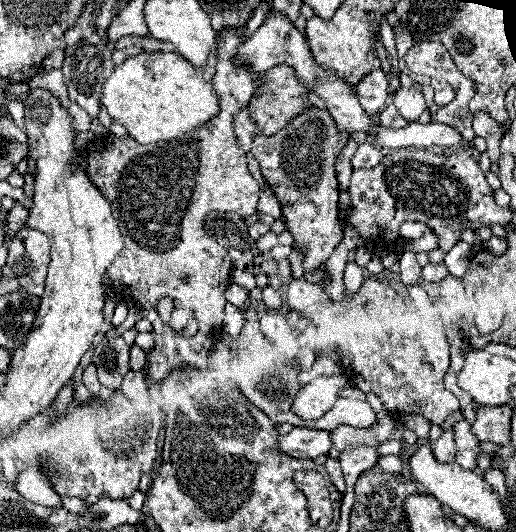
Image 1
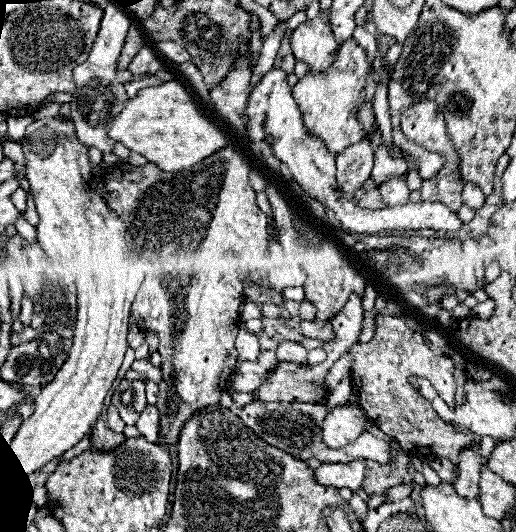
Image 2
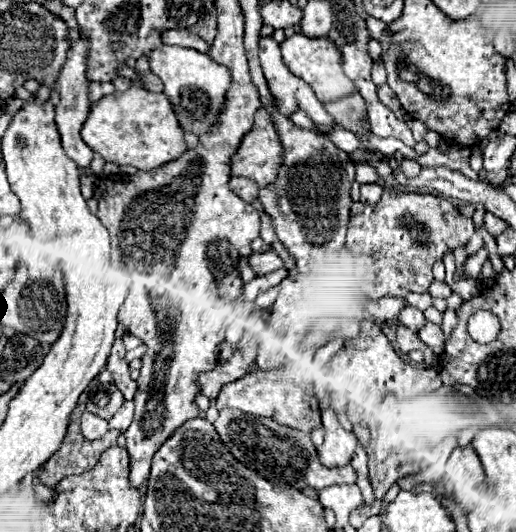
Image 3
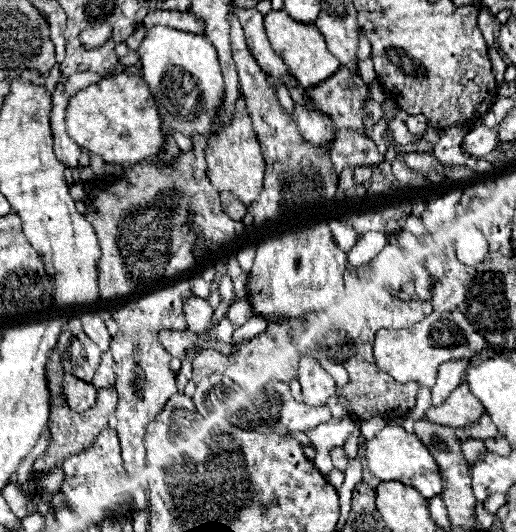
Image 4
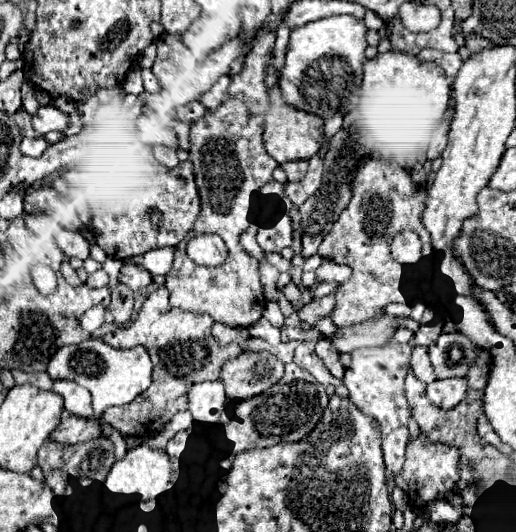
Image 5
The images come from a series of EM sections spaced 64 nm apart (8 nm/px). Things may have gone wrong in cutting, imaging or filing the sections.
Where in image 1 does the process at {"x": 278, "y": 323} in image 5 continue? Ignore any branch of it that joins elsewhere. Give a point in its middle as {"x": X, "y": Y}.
{"x": 274, "y": 325}

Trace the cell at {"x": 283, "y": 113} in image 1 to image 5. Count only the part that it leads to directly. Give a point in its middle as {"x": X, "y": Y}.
{"x": 289, "y": 135}

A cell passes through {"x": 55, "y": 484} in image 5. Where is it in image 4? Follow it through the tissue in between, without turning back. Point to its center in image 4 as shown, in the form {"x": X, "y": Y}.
{"x": 471, "y": 451}

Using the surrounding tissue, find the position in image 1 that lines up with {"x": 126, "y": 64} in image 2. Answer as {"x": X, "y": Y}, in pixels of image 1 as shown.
{"x": 110, "y": 27}

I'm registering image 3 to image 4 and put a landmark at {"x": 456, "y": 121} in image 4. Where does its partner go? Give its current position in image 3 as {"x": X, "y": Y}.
{"x": 468, "y": 137}

